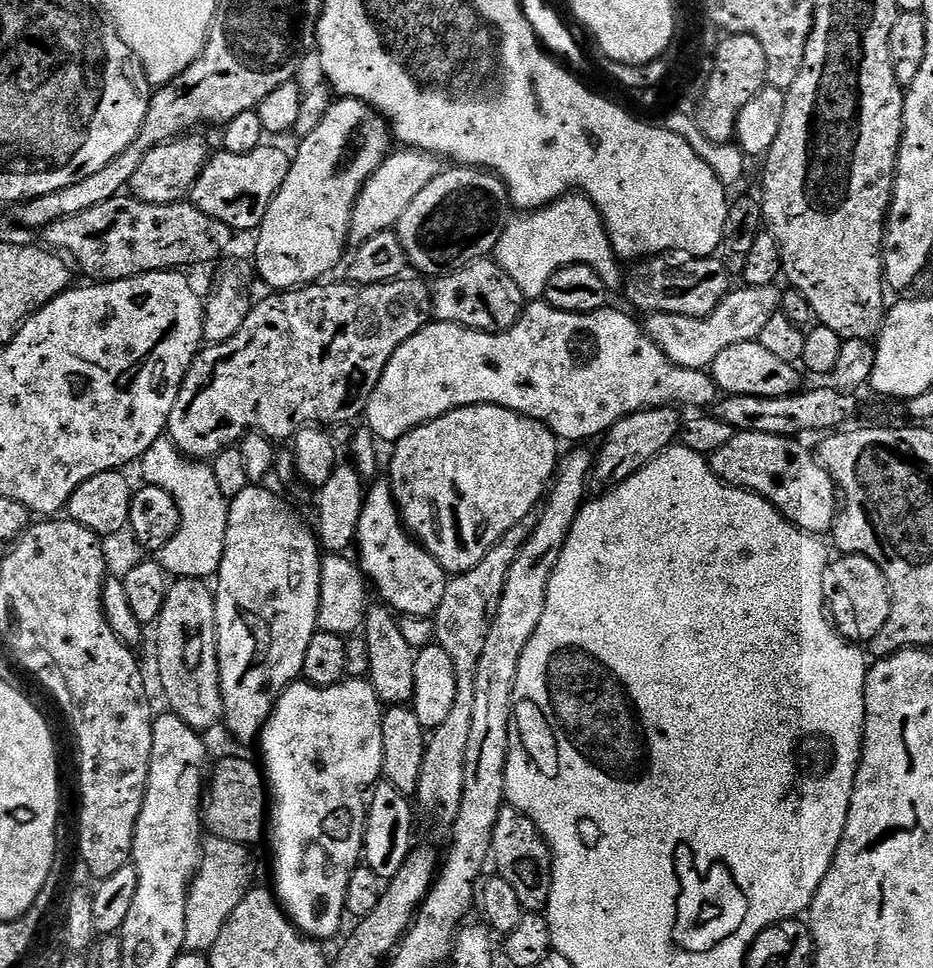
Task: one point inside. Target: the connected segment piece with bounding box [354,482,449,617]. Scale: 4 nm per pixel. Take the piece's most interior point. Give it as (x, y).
(410, 581)

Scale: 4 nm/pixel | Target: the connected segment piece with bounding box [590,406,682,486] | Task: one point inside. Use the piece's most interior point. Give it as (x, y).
(634, 441)

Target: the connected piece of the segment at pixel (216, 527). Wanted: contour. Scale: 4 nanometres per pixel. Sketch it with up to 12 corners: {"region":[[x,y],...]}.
{"region":[[162,438],[140,480],[172,496],[179,524],[158,551],[172,578],[215,577],[229,497],[211,463]]}

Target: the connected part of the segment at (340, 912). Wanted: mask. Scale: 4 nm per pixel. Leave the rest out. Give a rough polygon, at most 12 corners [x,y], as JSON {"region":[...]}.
{"region":[[371,683],[289,684],[258,737],[274,895],[345,919],[381,779]]}

